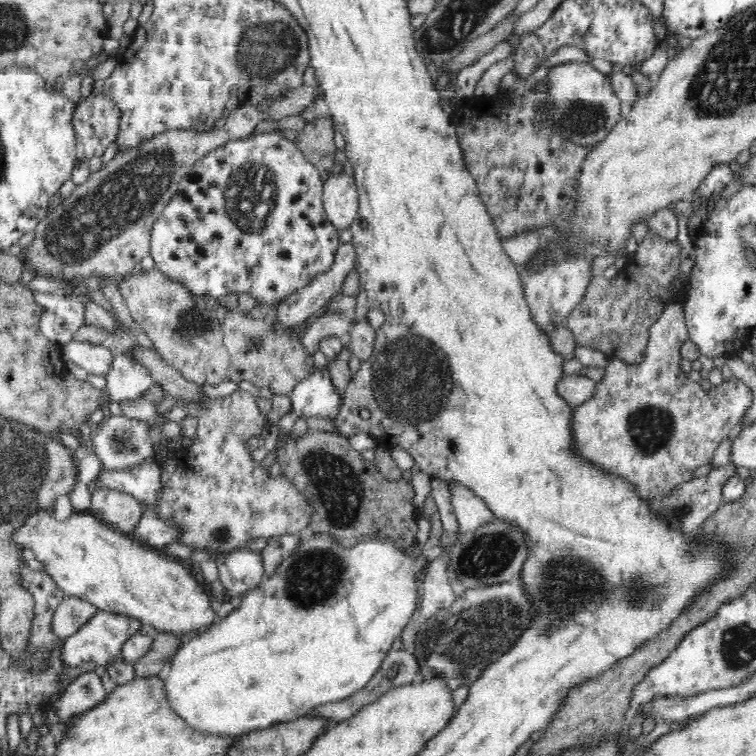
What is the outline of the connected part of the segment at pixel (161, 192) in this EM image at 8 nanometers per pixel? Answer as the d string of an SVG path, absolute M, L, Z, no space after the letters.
M300 86L288 90L283 99L274 101L266 112L258 112L253 102L244 102L236 111L227 116L226 124L220 129L201 131L196 129L168 129L154 134L148 140L132 146L132 148L119 149L116 156L106 162L96 172L77 184L70 196L61 200L53 211L45 214L34 228L34 240L23 247L23 264L35 276L52 280L77 280L81 282L90 276L102 276L112 280L119 280L130 275L134 266L151 254L150 240L154 224L162 216L166 206L174 194L178 192L178 185L194 163L209 156L210 152L217 150L232 140L244 140L254 133L259 122L270 120L278 125L283 119L299 115L302 110L309 108L318 99L318 88Z

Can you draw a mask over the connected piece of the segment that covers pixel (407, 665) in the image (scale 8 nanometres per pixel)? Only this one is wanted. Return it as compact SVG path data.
M390 650L374 675L362 691L356 692L347 700L329 703L314 709L310 714L322 715L332 721L352 718L363 707L379 700L390 688L411 683L412 678L420 672L416 656L408 650Z

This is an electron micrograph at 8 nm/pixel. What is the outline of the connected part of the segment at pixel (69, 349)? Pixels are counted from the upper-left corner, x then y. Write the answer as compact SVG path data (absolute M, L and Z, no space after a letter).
M72 340L60 347L64 362L78 365L92 376L106 378L116 358L115 352L106 344L79 343Z

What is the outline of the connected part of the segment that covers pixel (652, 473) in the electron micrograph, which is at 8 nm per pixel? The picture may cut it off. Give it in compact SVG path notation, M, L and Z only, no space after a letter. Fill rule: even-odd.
M678 300L666 305L647 330L642 362L628 363L611 357L594 396L574 409L573 433L577 452L600 467L636 483L638 492L649 500L672 496L680 484L694 478L698 466L711 464L717 446L752 406L752 390L740 378L732 375L730 380L711 386L710 390L702 390L700 383L692 382L682 371L679 350L689 338L684 313Z

